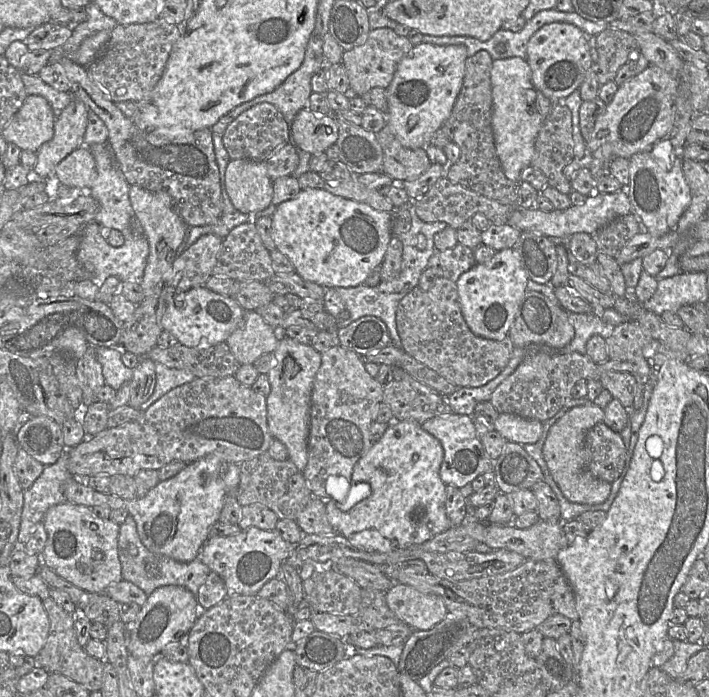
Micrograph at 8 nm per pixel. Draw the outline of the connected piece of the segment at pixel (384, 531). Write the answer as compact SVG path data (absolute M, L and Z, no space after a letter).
M412 420L390 423L383 436L357 461L352 471L352 481L370 484L371 494L348 511L340 510L333 500L325 502L329 523L337 533L344 536L355 547L380 553L421 544L437 534L456 527L452 525L445 511L446 484L439 474L443 455L440 441L425 431L421 424Z

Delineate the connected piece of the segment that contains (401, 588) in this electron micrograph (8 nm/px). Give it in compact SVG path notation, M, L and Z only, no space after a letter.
M393 583L386 591L386 603L412 630L429 630L448 613L441 597L400 583Z

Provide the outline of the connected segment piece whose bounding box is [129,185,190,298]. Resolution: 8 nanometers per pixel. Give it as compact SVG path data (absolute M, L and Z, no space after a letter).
M137 185L129 187L129 198L136 218L144 229L149 244L149 254L143 277L139 283L146 298L151 297L159 283L171 271L178 247L190 228L177 213L173 201L164 191L149 191Z

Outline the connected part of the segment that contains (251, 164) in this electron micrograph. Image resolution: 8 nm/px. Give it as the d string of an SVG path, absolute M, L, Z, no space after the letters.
M230 159L225 186L234 207L254 218L272 204L273 181L264 161Z

